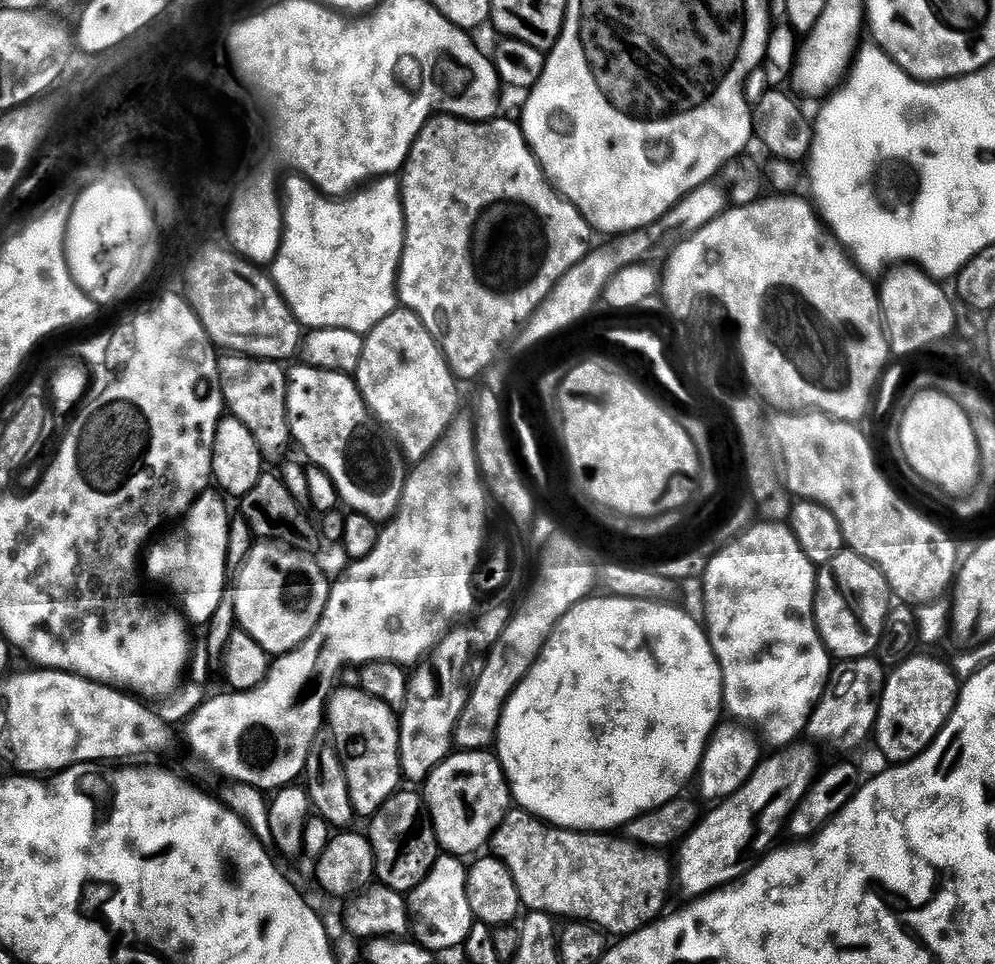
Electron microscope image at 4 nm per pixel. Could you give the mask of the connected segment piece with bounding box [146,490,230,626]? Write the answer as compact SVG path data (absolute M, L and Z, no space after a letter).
M209 490L194 501L187 516L183 517L180 529L169 540L153 543L146 554L146 572L152 576L164 576L164 580L176 592L184 595L187 619L193 625L207 625L218 602L226 594L224 583L228 580L228 525L230 515L224 505L225 497L219 491Z

